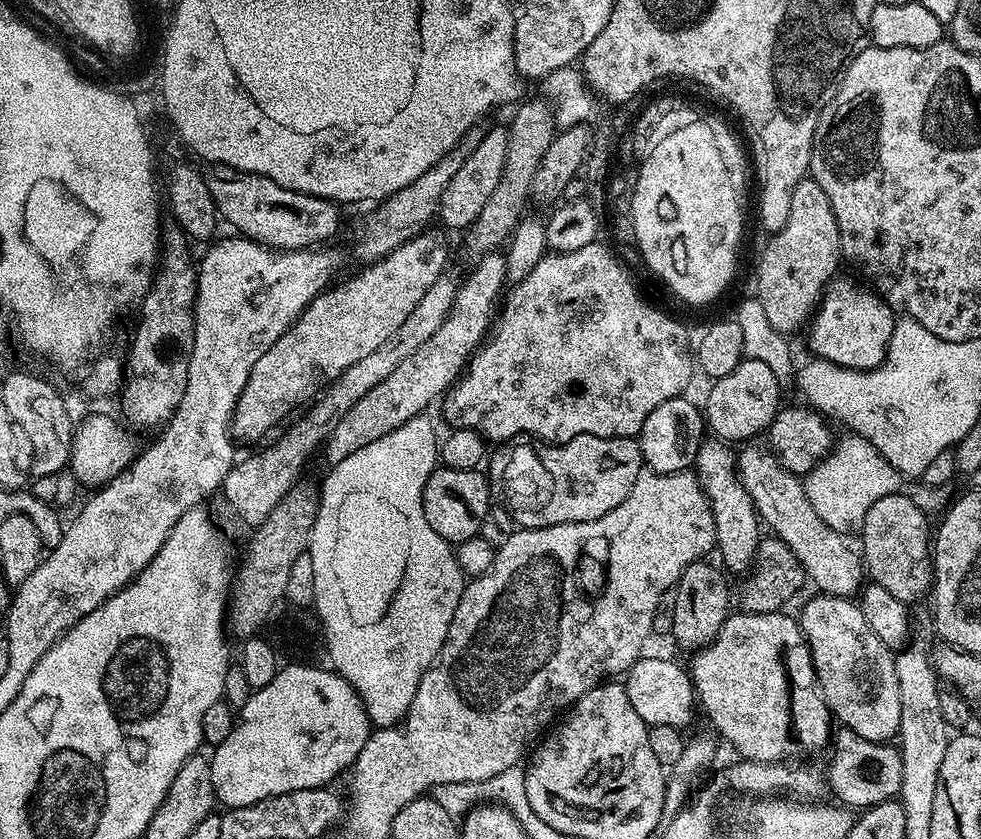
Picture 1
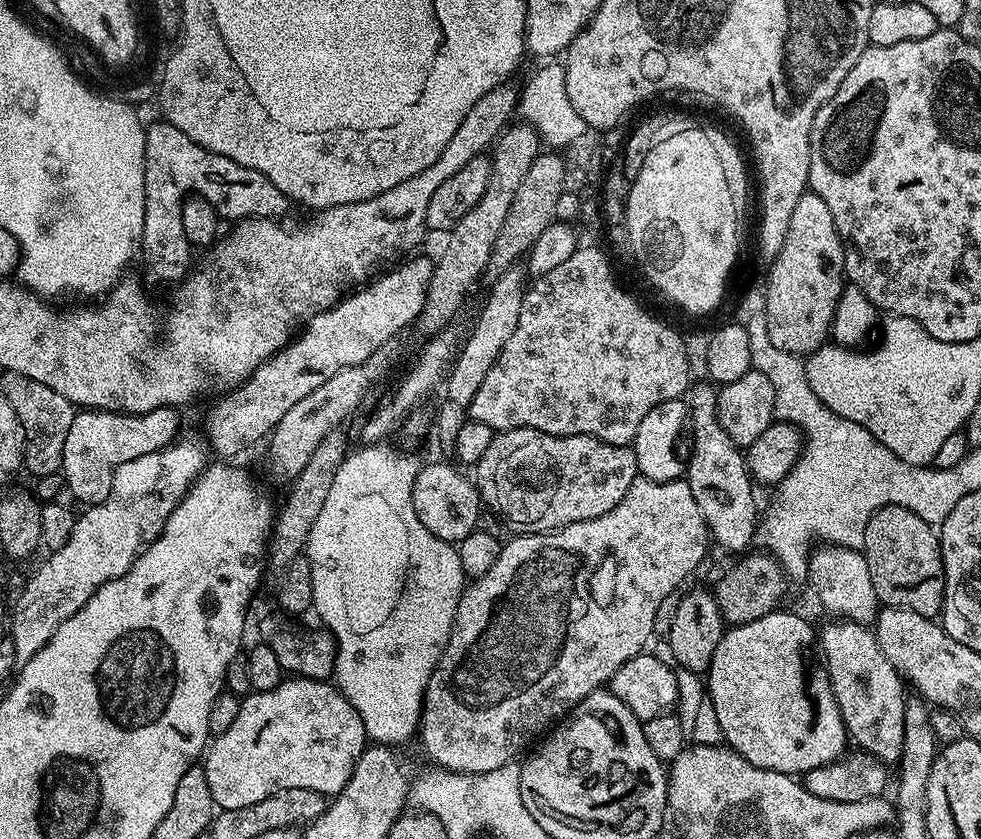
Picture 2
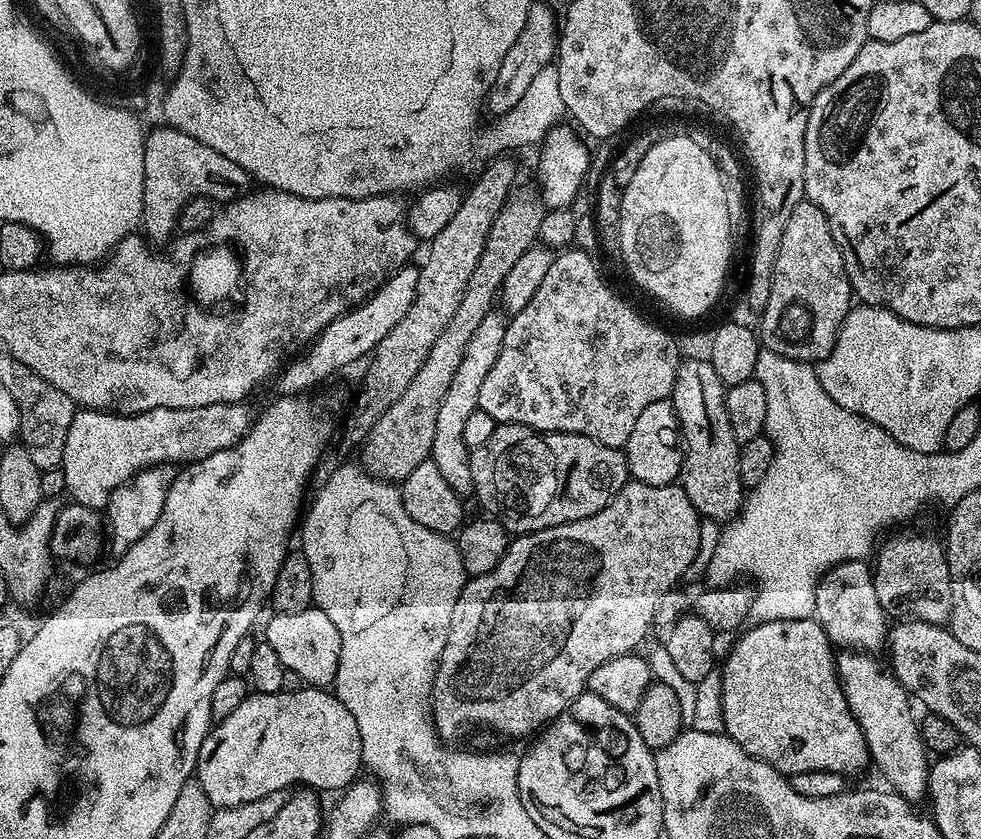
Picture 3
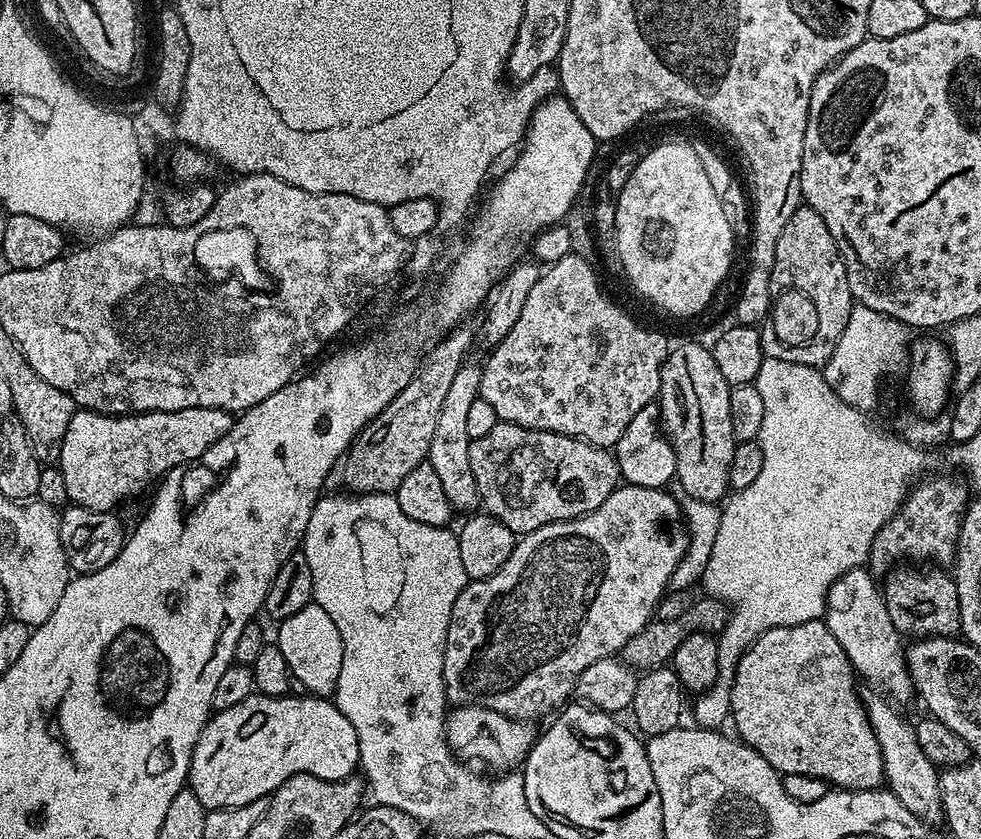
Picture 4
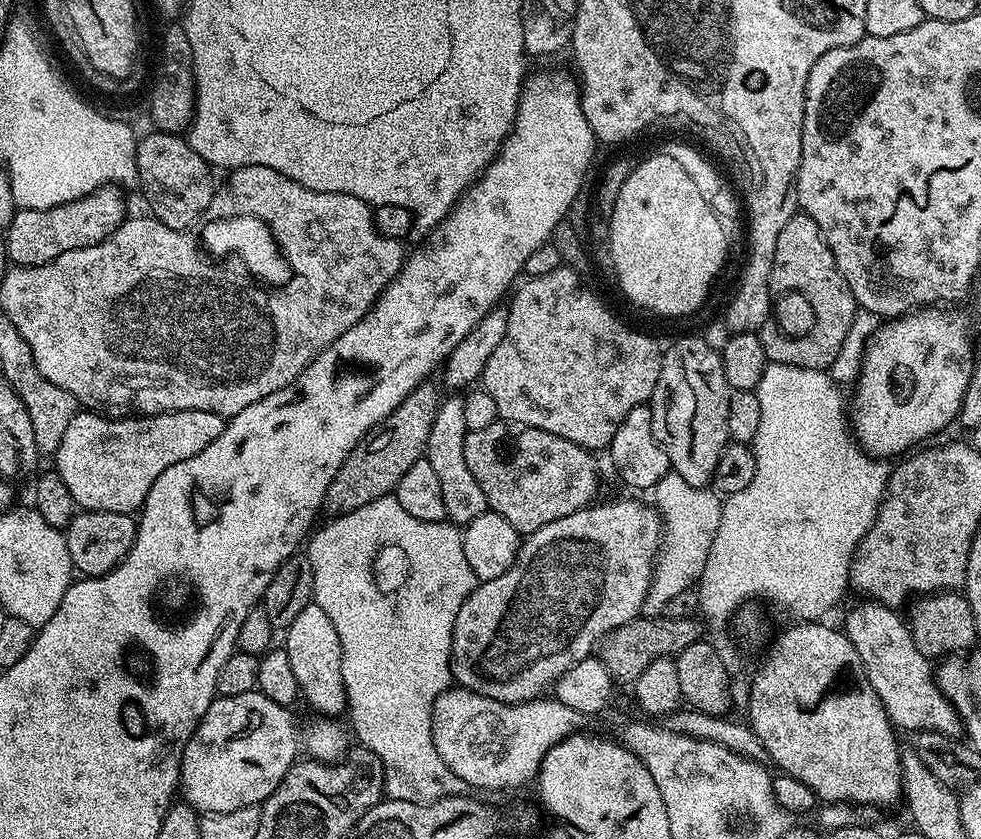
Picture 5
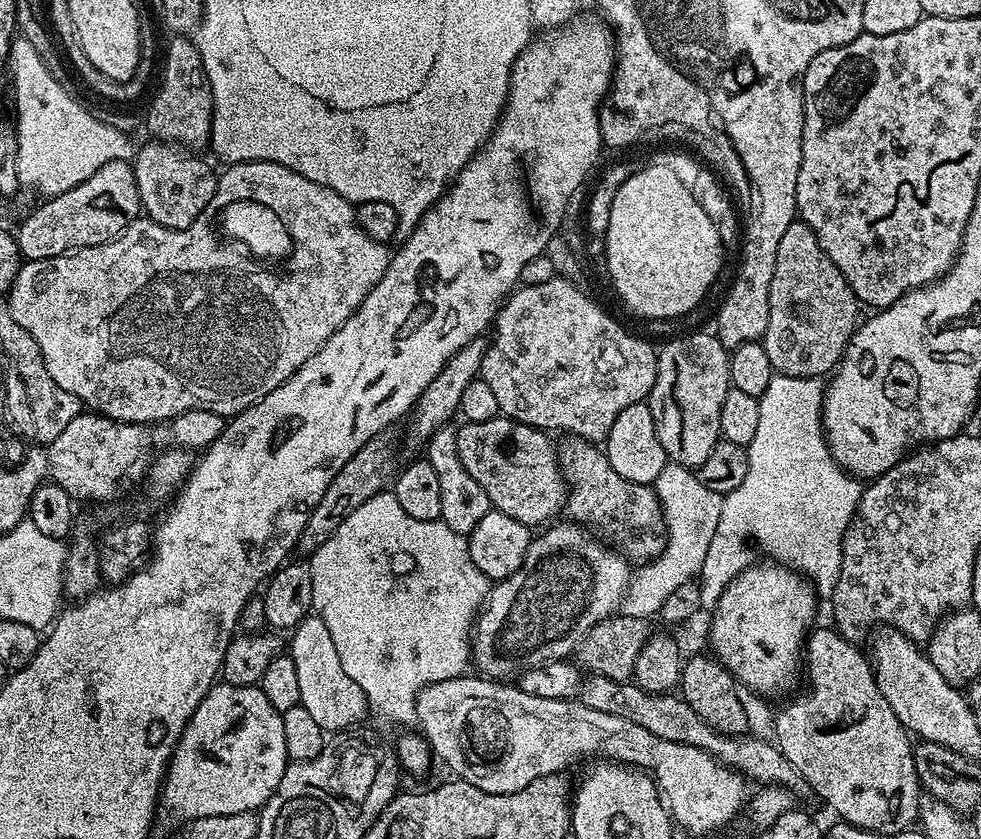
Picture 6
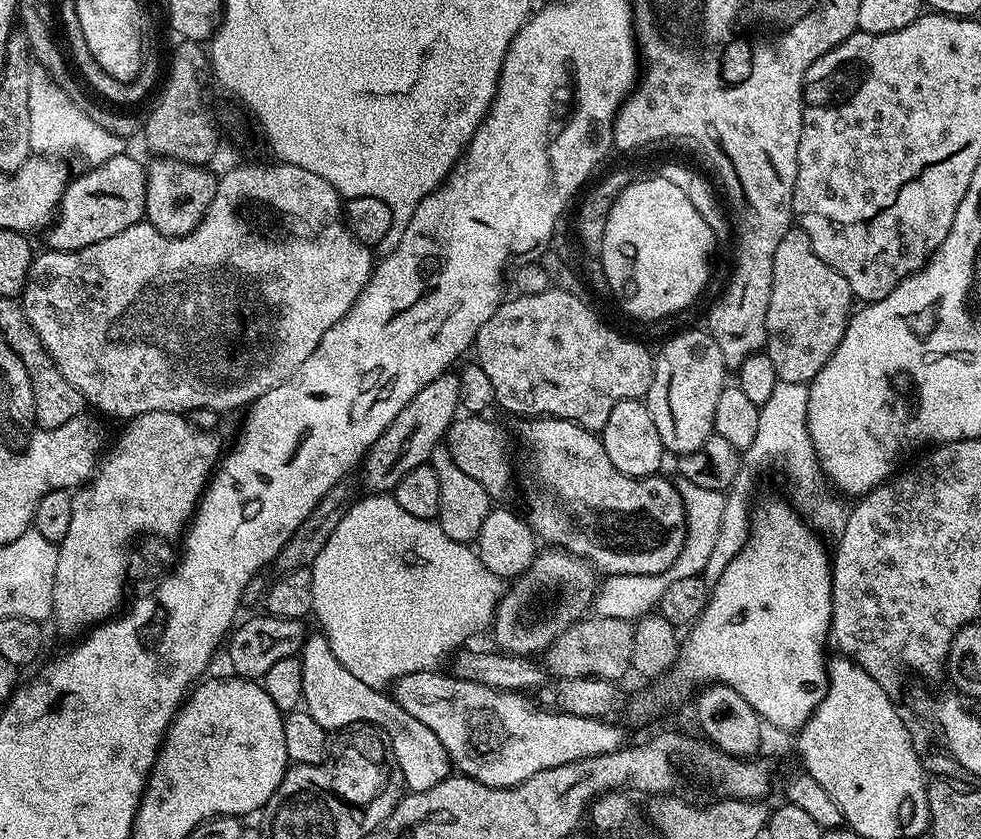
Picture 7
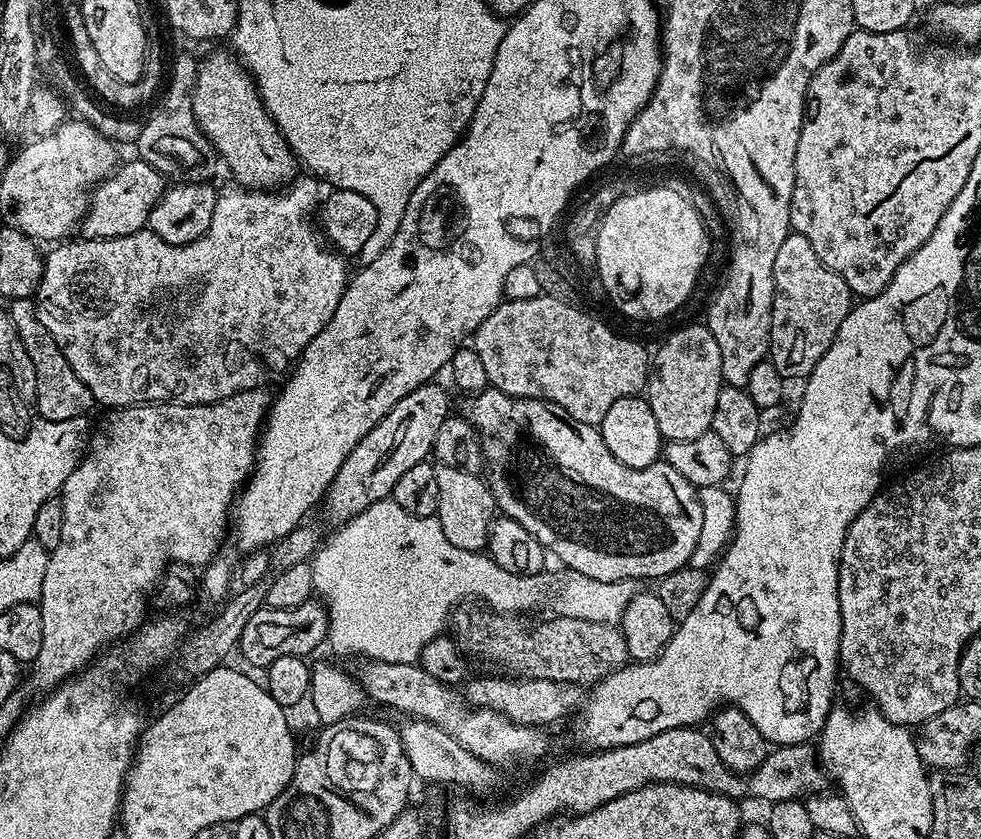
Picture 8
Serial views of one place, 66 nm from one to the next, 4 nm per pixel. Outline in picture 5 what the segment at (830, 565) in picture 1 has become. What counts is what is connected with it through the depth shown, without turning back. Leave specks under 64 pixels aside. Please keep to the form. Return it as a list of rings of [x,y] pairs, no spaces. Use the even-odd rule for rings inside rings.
[[[870,599],[860,603],[864,604],[854,605],[845,614],[842,631],[854,650],[858,650],[866,678],[870,686],[874,686],[874,694],[878,694],[893,727],[901,731],[910,730],[909,732],[934,729],[947,736],[959,737],[963,731],[960,716],[936,685],[933,661],[924,656],[918,646],[914,646],[912,631],[908,628],[905,617],[887,604],[877,604]]]

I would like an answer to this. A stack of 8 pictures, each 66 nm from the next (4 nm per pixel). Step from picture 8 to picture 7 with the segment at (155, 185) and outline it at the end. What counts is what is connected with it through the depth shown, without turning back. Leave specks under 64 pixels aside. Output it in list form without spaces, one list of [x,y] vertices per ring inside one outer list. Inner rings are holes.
[[[121,154],[110,158],[106,162],[89,167],[85,176],[69,179],[60,199],[60,206],[56,209],[55,217],[47,229],[47,247],[53,252],[73,252],[79,248],[90,246],[94,242],[102,242],[102,238],[114,238],[114,234],[122,234],[130,226],[141,223],[145,219],[144,207],[146,206],[146,182],[148,173],[145,165],[139,164],[129,154]]]

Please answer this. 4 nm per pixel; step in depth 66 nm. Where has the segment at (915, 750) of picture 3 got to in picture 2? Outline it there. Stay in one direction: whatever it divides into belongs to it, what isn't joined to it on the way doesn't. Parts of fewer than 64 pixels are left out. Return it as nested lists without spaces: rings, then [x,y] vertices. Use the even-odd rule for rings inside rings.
[[[836,618],[833,621],[833,624],[819,629],[818,648],[822,653],[824,668],[828,671],[834,702],[838,702],[838,710],[844,719],[844,728],[857,749],[876,756],[886,766],[892,766],[892,763],[895,765],[904,755],[906,706],[908,705],[906,695],[904,696],[905,681],[896,673],[894,666],[890,666],[890,658],[882,654],[876,641],[875,631],[871,627],[856,624],[847,618]]]

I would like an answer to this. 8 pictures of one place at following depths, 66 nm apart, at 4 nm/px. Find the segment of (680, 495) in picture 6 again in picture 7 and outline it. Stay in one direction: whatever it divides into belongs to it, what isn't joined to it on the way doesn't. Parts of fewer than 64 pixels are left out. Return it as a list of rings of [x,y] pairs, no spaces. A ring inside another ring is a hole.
[[[686,479],[679,481],[680,497],[684,499],[684,509],[688,519],[688,529],[682,550],[678,558],[670,565],[667,572],[660,574],[622,574],[621,576],[605,575],[599,581],[594,593],[594,612],[606,618],[622,618],[637,621],[640,617],[651,613],[659,605],[662,594],[666,594],[666,586],[678,578],[694,578],[701,575],[714,550],[718,530],[722,527],[725,493],[718,490],[706,490],[702,486],[694,486],[694,482]]]

